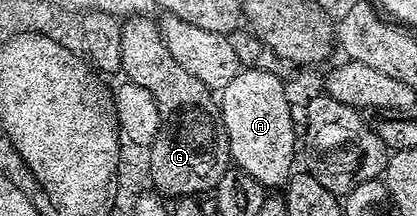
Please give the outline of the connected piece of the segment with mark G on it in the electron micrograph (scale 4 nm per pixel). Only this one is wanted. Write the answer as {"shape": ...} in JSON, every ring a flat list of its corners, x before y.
{"shape":[[131,16,121,23,121,28,121,73,125,81,140,84,149,92,160,112,160,128,149,145,153,155,153,189,167,199,181,194,205,196,217,191,224,172,232,166,219,99,196,76,176,64,155,19,153,22,150,16]]}

